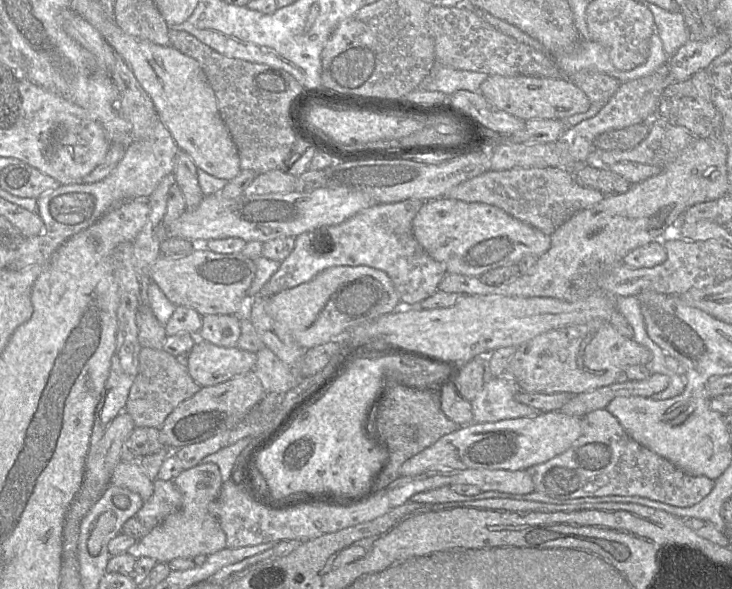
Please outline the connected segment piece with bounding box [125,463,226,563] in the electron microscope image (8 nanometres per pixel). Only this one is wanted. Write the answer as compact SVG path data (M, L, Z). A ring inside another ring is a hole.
M198 464L183 470L173 479L173 483L182 495L179 510L167 516L161 524L125 552L134 558L149 557L157 563L168 563L176 558L190 558L199 555L208 556L226 547L226 536L218 520L209 512L209 505L221 489L222 480L215 464Z

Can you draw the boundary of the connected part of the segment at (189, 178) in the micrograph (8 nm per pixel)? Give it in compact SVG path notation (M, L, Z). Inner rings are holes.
M180 150L175 156L173 174L186 203L186 210L194 210L204 195L198 182L198 168L190 156Z

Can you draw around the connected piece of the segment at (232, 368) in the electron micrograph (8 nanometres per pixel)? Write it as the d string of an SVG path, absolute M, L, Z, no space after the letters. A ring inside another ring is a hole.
M197 340L186 355L187 372L200 387L214 386L254 368L256 354Z

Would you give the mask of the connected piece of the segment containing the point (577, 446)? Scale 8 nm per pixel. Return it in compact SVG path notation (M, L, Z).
M607 408L585 415L582 418L581 427L581 435L570 448L544 463L526 469L533 479L536 491L551 498L561 497L560 499L565 500L611 495L639 496L676 507L689 507L700 502L714 486L715 481L710 478L689 475L669 460L637 443Z

